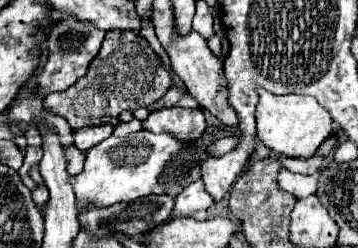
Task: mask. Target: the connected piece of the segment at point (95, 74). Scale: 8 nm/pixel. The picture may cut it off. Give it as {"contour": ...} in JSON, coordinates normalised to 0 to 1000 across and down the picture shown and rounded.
{"contour":[[[307,121],[296,129],[291,177],[257,242],[246,298],[196,347],[196,363],[134,379],[123,435],[145,435],[156,460],[184,476],[201,524],[223,524],[235,508],[257,508],[263,476],[330,468],[346,444],[374,452],[391,427],[419,427],[447,403],[475,347],[486,347],[480,290],[453,266],[447,226],[391,137],[369,121]]]}

